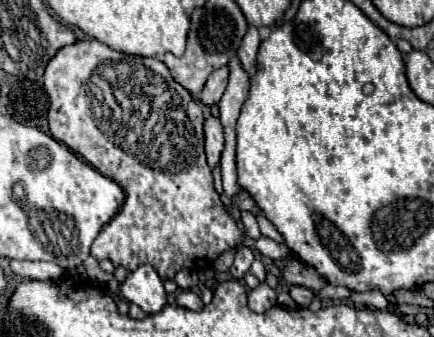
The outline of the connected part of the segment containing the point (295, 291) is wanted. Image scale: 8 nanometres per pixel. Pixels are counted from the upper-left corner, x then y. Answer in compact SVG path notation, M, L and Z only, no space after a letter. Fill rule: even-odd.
M291 286L289 288L289 296L299 304L299 306L307 306L313 302L313 292L309 288L303 288L303 286Z

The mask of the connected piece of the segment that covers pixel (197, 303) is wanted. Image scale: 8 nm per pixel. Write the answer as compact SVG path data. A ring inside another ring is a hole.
M181 290L181 292L177 294L177 304L179 304L181 308L189 308L189 310L201 310L201 308L203 308L201 298L199 298L195 292L191 292L191 290Z

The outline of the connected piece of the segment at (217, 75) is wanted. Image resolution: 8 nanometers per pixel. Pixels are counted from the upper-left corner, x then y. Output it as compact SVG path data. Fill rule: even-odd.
M227 66L215 70L215 72L209 76L205 88L203 88L201 94L199 94L199 100L201 100L205 106L213 106L213 104L219 104L219 102L221 102L221 96L223 96L225 86L227 86L227 76L229 76L229 68L227 68Z

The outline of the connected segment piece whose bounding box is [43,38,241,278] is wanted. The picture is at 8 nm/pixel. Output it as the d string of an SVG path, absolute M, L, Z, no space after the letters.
M95 38L89 40L77 40L73 44L67 44L65 48L59 48L57 54L53 56L53 60L49 60L49 64L45 66L45 74L43 74L43 88L49 96L49 112L47 112L47 120L49 120L49 130L51 136L57 142L65 142L75 154L79 154L87 164L91 164L97 172L101 172L103 176L115 180L127 194L121 210L117 212L117 216L103 226L103 230L99 232L99 236L95 238L93 246L91 246L91 256L101 262L101 260L111 260L115 268L123 266L127 272L133 272L133 268L139 268L141 264L151 264L163 278L173 278L175 272L179 272L181 268L189 268L189 270L199 270L199 268L209 268L219 254L227 252L229 248L233 248L239 238L241 238L241 230L235 222L235 218L225 210L219 194L213 188L213 180L211 180L211 170L207 166L205 160L205 148L203 148L203 112L199 108L199 104L191 98L191 94L173 80L169 68L159 60L159 58L143 58L143 56L129 56L123 52L117 52L101 42L97 42Z

